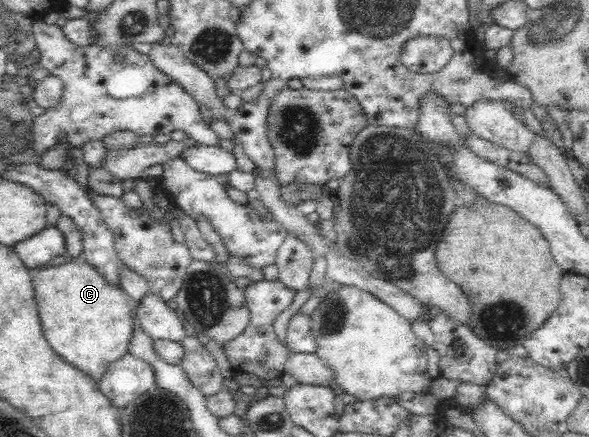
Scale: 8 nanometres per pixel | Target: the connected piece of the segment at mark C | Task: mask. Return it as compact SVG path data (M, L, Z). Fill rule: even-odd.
M83 256L68 263L41 267L31 282L40 321L50 345L64 357L65 361L74 363L78 369L82 369L99 382L108 365L120 360L128 352L137 323L134 309L137 308L139 301L130 297L119 285L106 280L102 273L83 259Z

